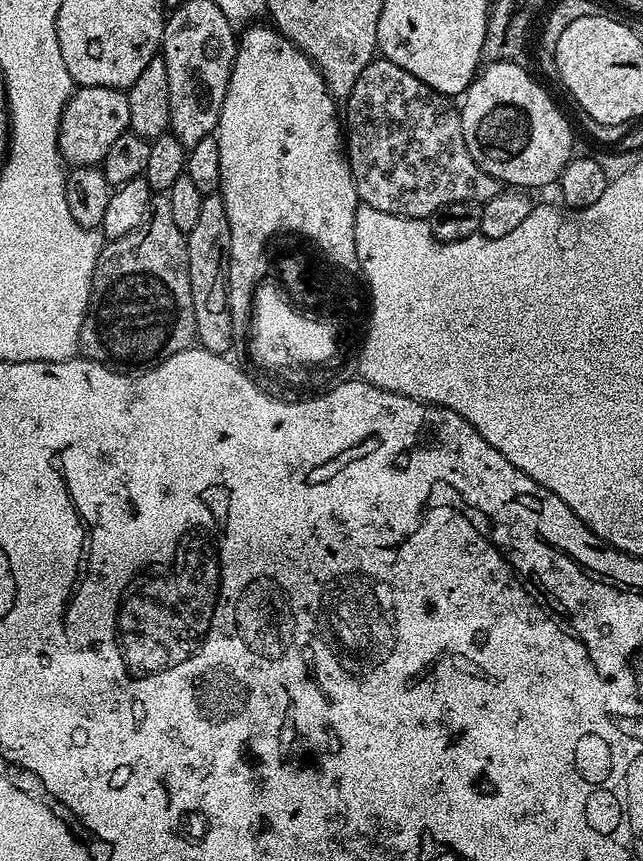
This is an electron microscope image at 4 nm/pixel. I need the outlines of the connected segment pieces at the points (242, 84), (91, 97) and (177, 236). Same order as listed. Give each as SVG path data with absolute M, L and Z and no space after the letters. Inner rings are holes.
M248 26L239 33L216 136L218 150L222 150L218 195L224 199L226 218L230 218L230 284L256 283L264 269L264 259L260 256L264 236L276 232L276 228L300 228L300 232L316 236L332 260L346 269L358 270L354 238L358 201L342 135L342 120L336 117L338 101L328 92L314 61L298 45L290 43L275 27L256 27L260 26ZM236 272L240 272L240 280L233 280Z
M77 87L60 116L60 159L72 166L96 166L104 161L114 138L129 131L131 112L127 100L127 91L122 88Z
M166 194L153 195L148 220L117 240L110 240L100 249L92 279L91 311L82 322L80 352L83 359L104 364L113 370L147 370L166 358L193 347L196 340L194 298L190 290L188 241L178 230Z

